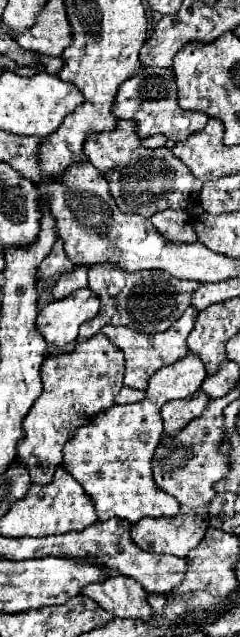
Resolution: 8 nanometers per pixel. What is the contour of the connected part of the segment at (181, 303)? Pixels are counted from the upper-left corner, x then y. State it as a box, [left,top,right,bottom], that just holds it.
[76,263,200,343]

